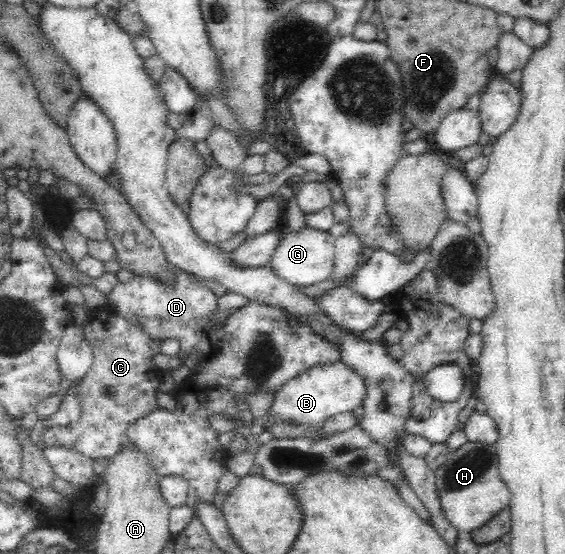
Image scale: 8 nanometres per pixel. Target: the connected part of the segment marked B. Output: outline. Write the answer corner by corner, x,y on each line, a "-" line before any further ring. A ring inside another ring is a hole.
341,360
308,367
275,391
273,403
268,410
269,420
265,426
277,421
305,426
323,425
329,417
359,407
365,399
365,393
365,380

